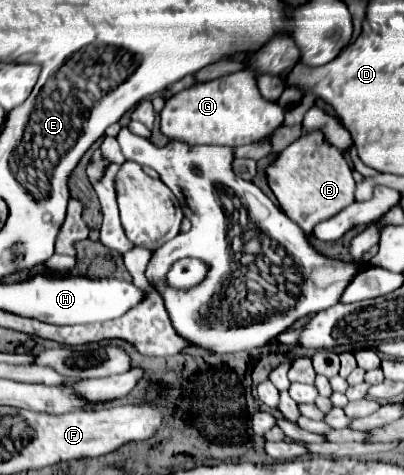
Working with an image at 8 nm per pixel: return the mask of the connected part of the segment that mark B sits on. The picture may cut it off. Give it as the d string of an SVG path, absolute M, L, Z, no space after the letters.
M308 131L292 145L288 145L266 169L266 175L268 185L280 203L280 209L294 223L298 223L298 227L302 227L306 235L310 235L320 221L334 217L354 201L356 183L352 169L346 163L342 151L338 151L324 139L322 131Z

